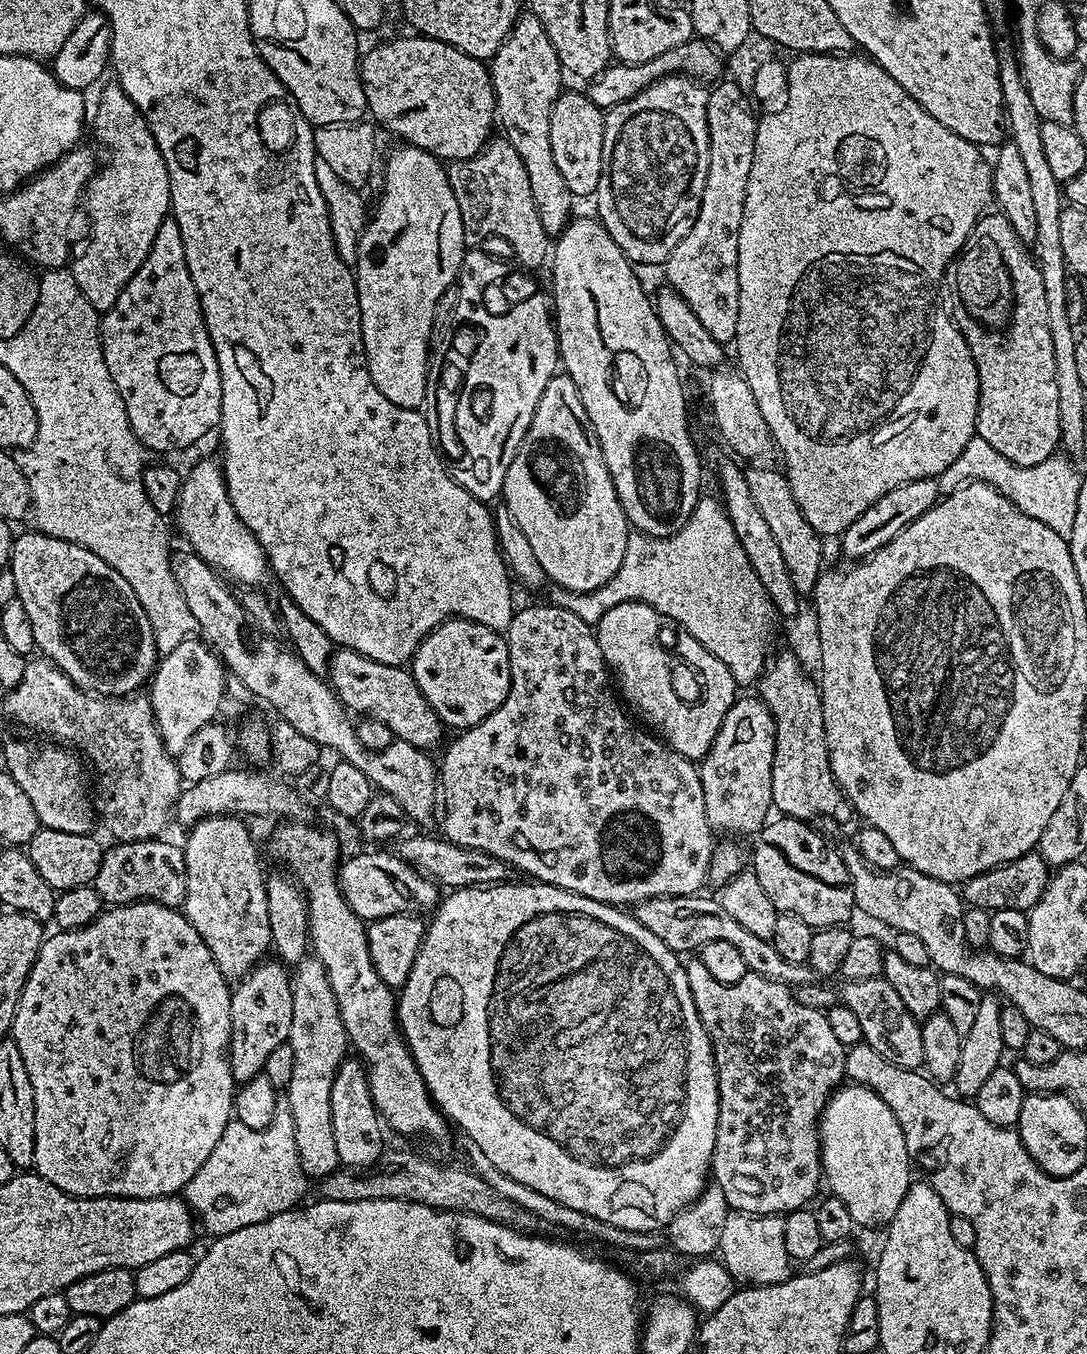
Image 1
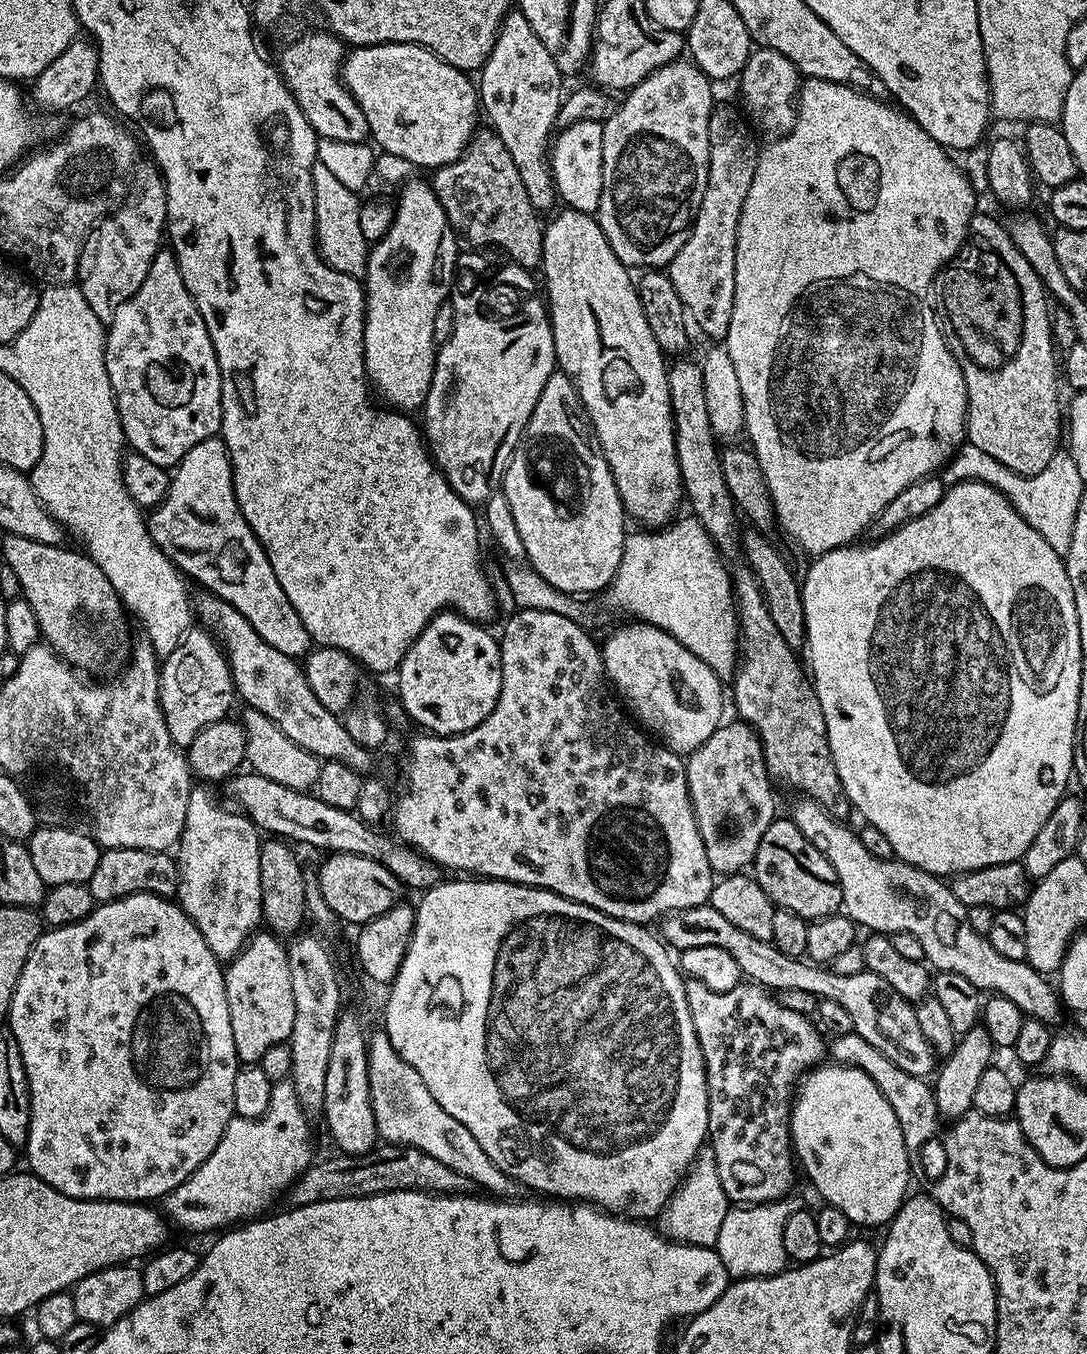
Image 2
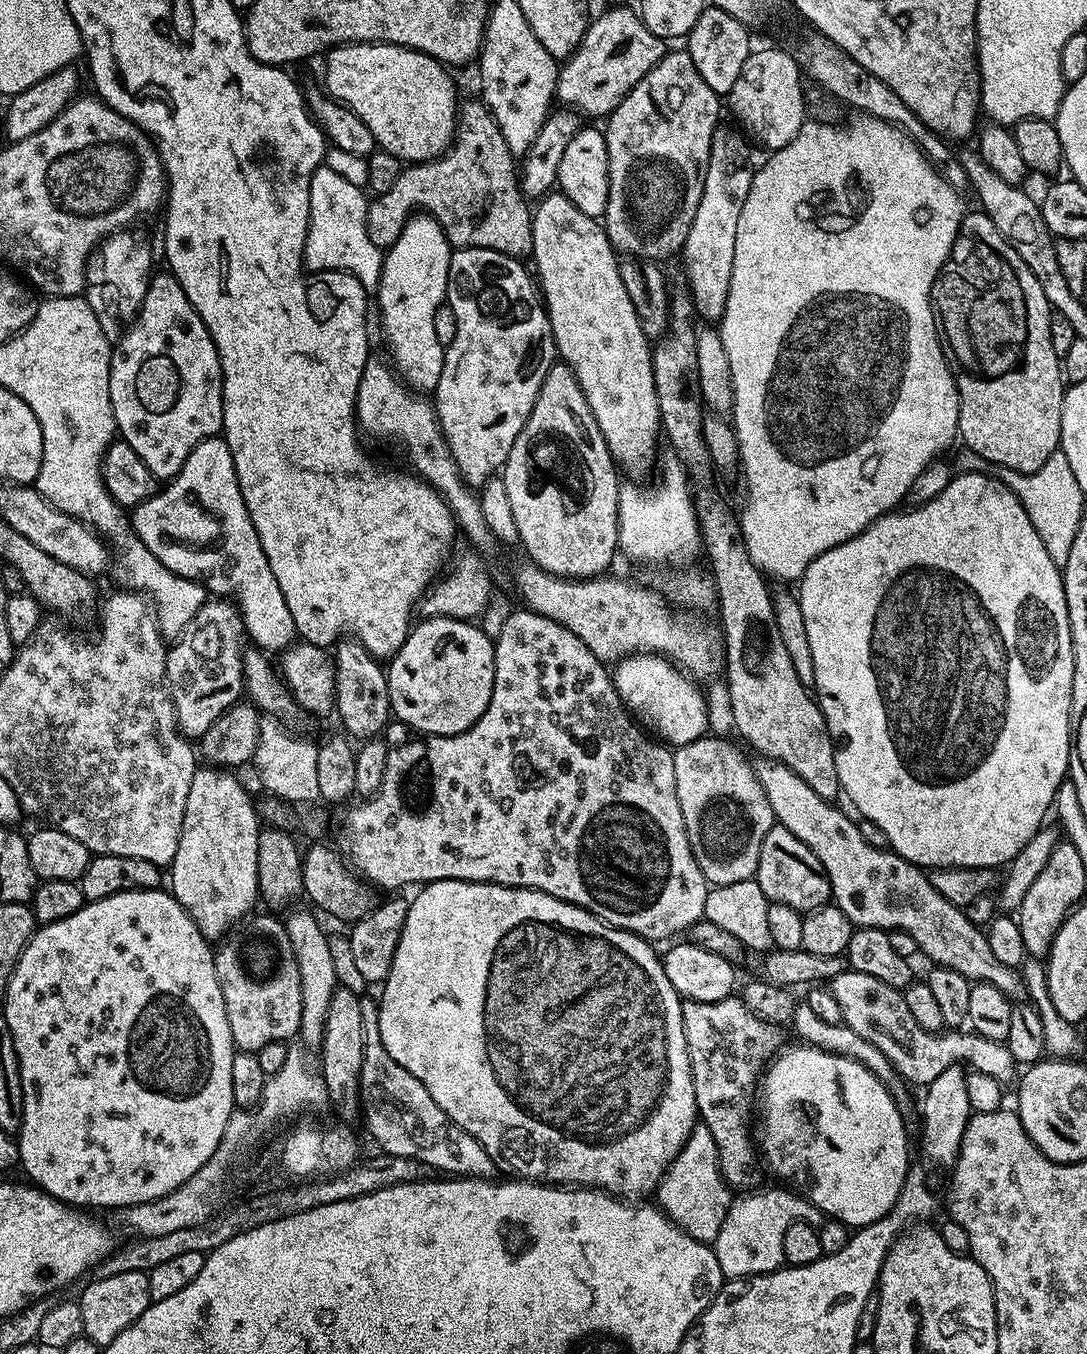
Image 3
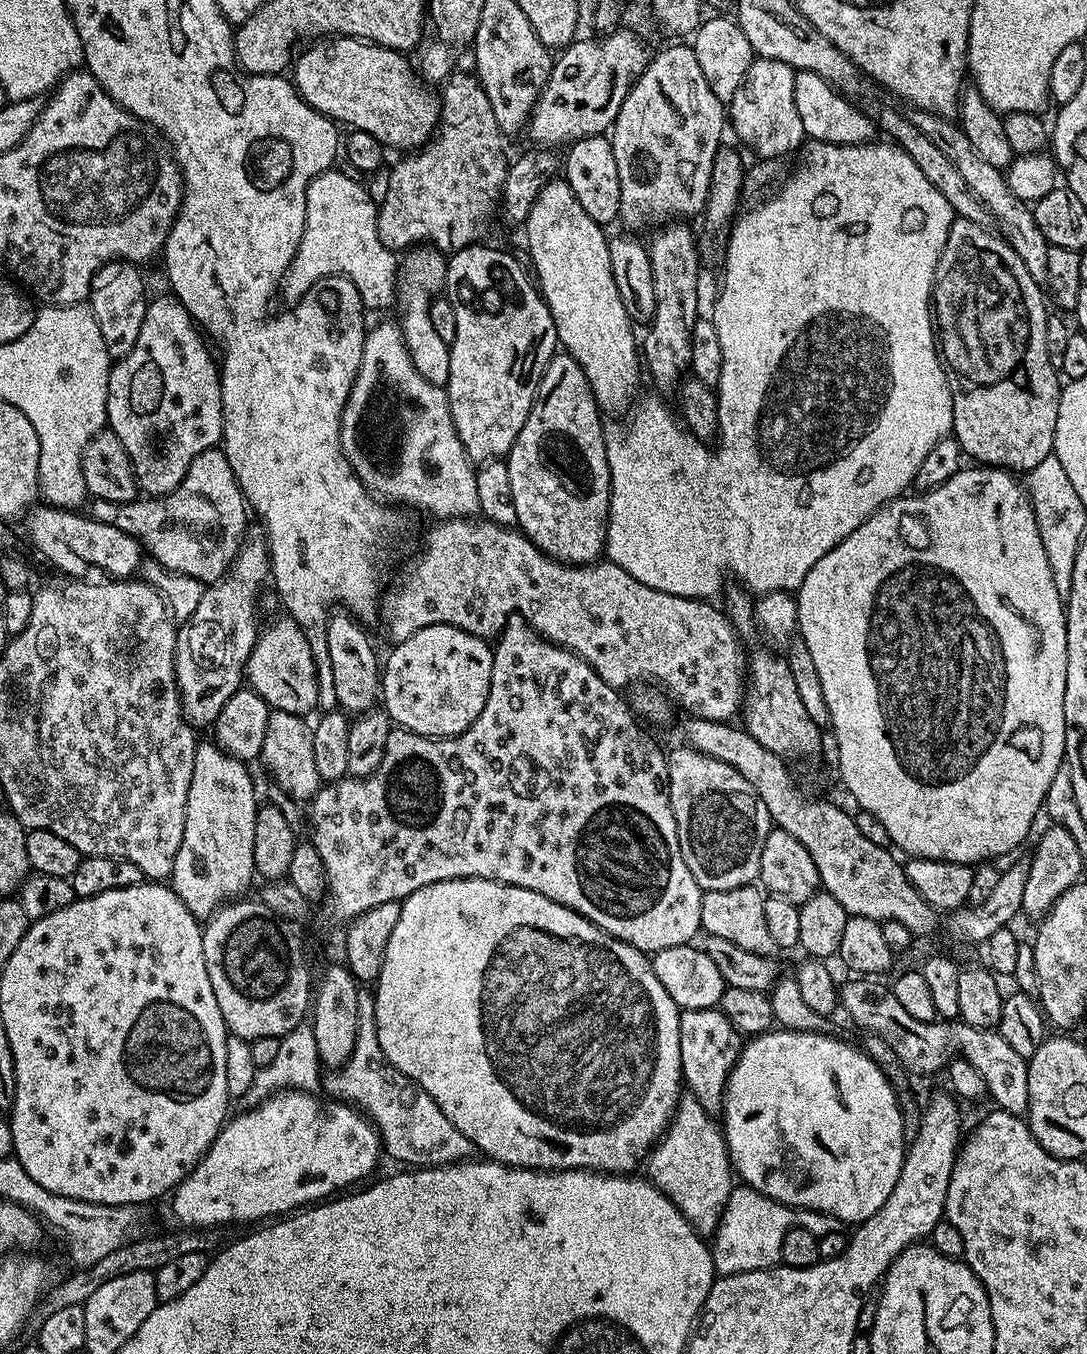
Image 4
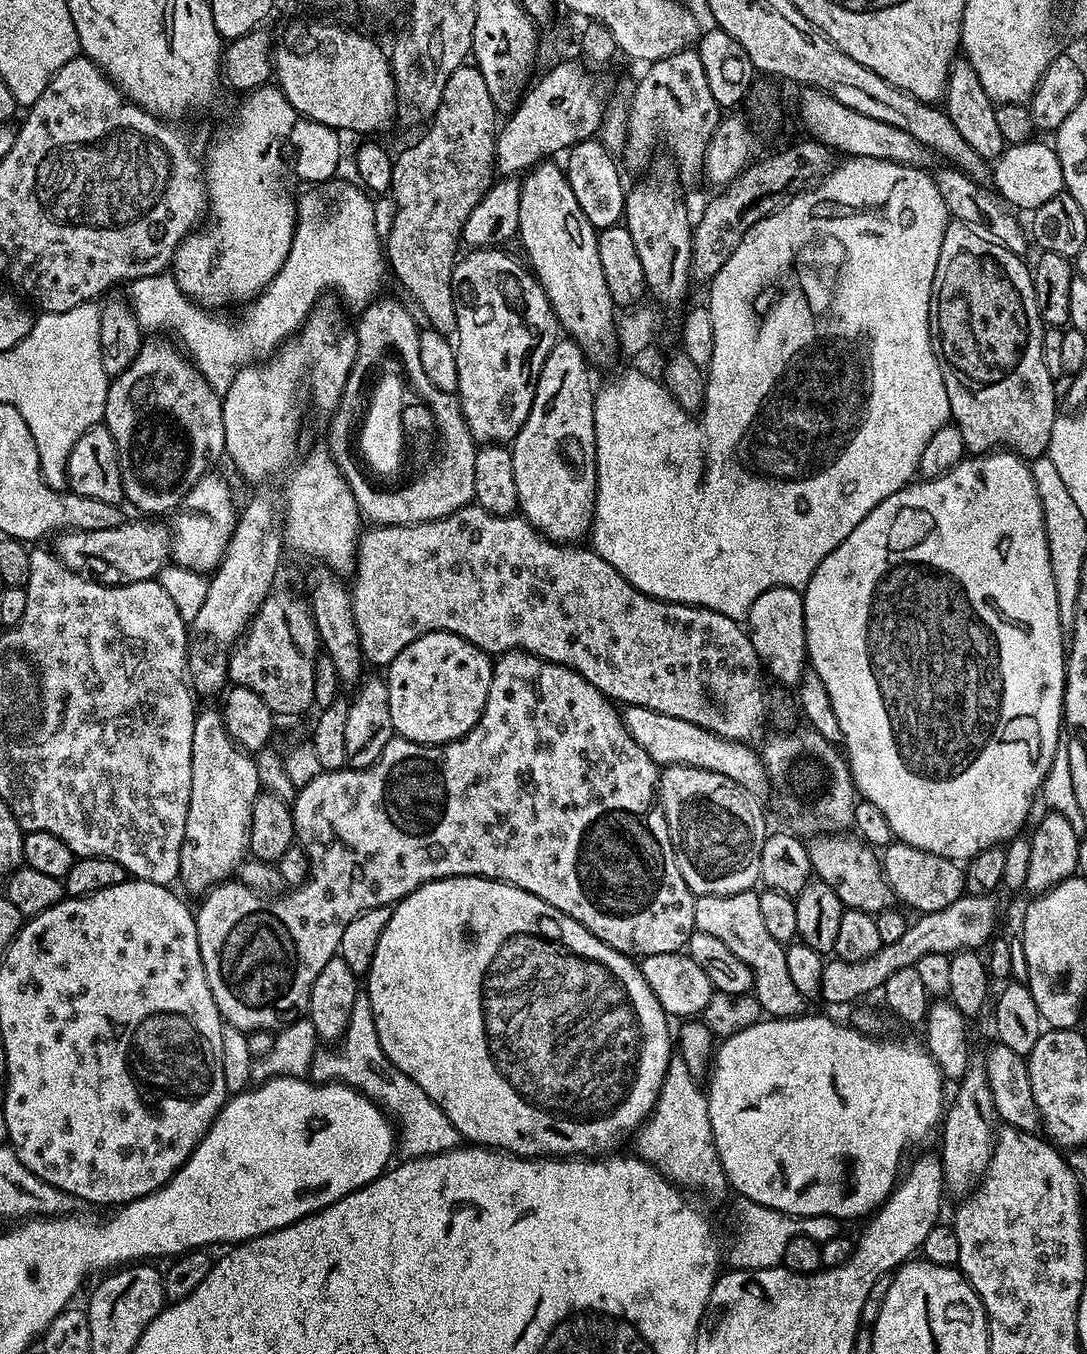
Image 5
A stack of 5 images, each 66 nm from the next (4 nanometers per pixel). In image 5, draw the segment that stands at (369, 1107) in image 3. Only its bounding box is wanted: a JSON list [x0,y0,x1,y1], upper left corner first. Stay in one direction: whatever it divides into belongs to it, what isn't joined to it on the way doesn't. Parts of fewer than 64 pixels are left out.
[310,995,462,1157]

